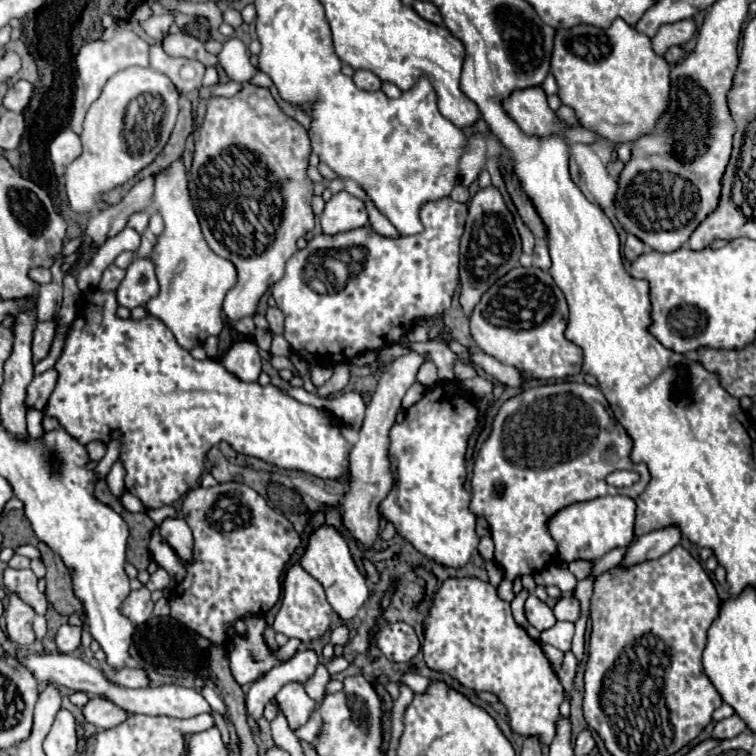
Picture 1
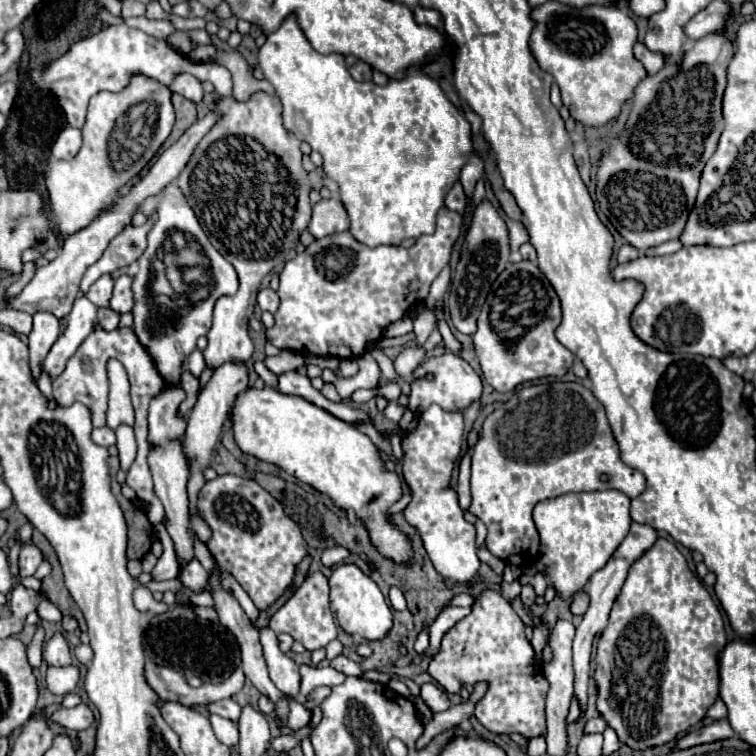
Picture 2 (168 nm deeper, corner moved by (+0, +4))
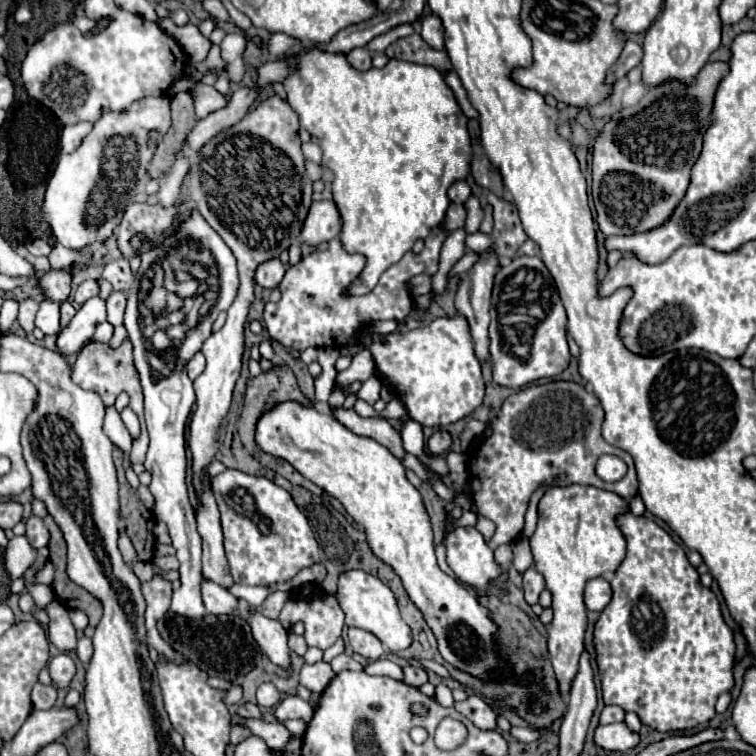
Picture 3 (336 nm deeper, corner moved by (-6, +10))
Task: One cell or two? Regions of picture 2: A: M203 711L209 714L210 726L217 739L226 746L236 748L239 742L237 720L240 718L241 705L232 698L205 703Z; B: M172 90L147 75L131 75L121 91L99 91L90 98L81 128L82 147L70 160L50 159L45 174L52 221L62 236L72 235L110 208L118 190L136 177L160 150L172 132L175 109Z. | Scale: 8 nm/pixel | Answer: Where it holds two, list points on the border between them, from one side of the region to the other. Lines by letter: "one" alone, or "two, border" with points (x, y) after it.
A: two, border (209, 714), (219, 714), (236, 722)
B: one

